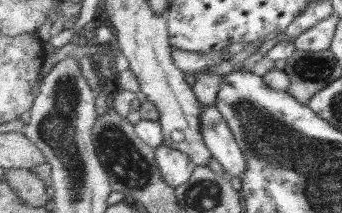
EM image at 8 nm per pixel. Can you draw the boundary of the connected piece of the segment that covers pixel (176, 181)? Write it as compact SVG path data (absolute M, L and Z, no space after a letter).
M162 145L156 149L158 165L163 177L175 187L186 184L194 174L198 165L190 156L170 145Z

